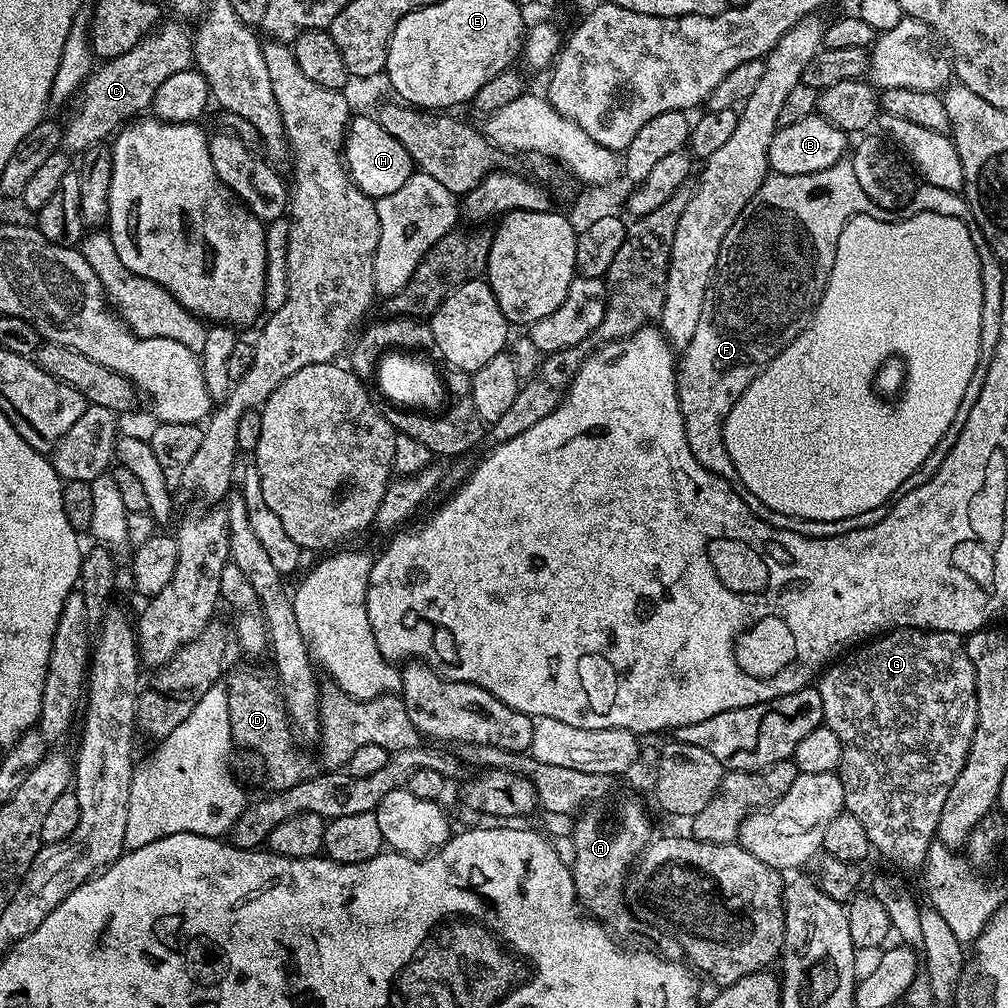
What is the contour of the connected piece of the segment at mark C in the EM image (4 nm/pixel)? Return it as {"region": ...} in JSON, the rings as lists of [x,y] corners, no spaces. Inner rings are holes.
{"region":[[[161,23],[130,50],[103,61],[88,75],[79,97],[80,109],[62,128],[62,144],[69,153],[83,154],[90,148],[103,145],[117,129],[151,109],[154,94],[158,94],[158,86],[162,86],[166,78],[193,67],[193,33],[184,25],[187,23],[176,23],[180,24]]]}

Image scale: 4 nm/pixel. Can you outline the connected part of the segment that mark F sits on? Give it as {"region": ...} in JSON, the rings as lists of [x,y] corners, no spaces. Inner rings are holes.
{"region":[[[843,159],[834,166],[814,174],[802,174],[801,176],[769,175],[768,179],[762,182],[758,194],[754,194],[754,198],[750,198],[750,202],[742,210],[742,214],[738,214],[734,226],[730,226],[730,230],[726,230],[726,238],[722,238],[722,246],[718,250],[716,269],[712,272],[712,280],[708,284],[706,298],[702,302],[702,318],[698,318],[698,330],[694,330],[694,338],[688,343],[688,347],[683,349],[682,371],[678,376],[680,409],[686,426],[686,442],[690,442],[690,454],[694,454],[694,458],[698,458],[698,462],[706,470],[710,470],[726,480],[733,481],[735,479],[734,462],[730,462],[730,454],[726,450],[726,442],[724,441],[724,423],[734,406],[734,402],[738,402],[738,398],[748,389],[753,378],[781,350],[790,346],[790,342],[794,342],[794,338],[798,338],[798,334],[804,332],[808,321],[812,319],[812,313],[816,311],[816,306],[820,303],[825,286],[828,285],[828,275],[832,272],[836,257],[838,234],[842,234],[846,222],[851,220],[853,216],[867,216],[876,211],[876,205],[866,196],[865,191],[858,184],[857,175],[854,174],[854,166],[847,159]]]}

